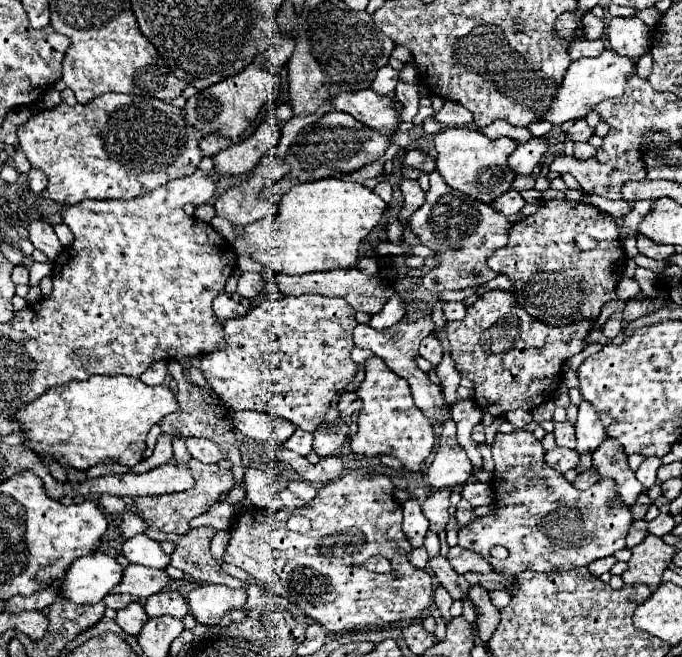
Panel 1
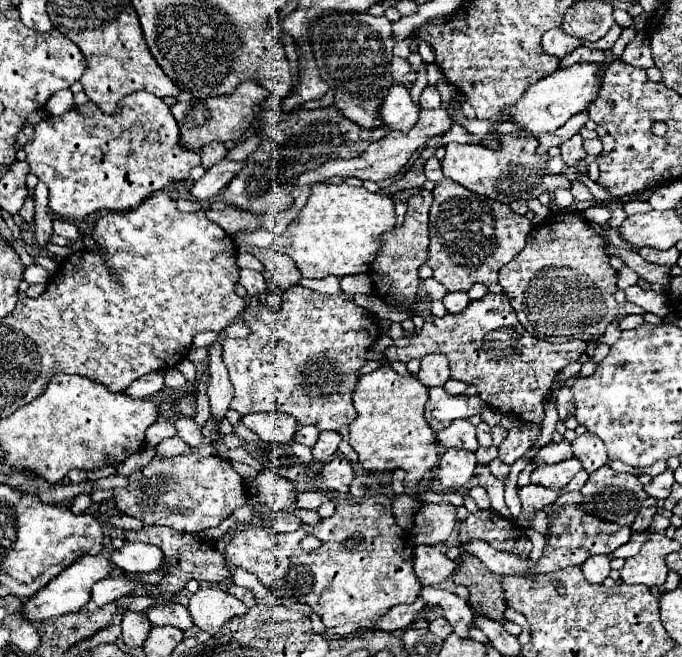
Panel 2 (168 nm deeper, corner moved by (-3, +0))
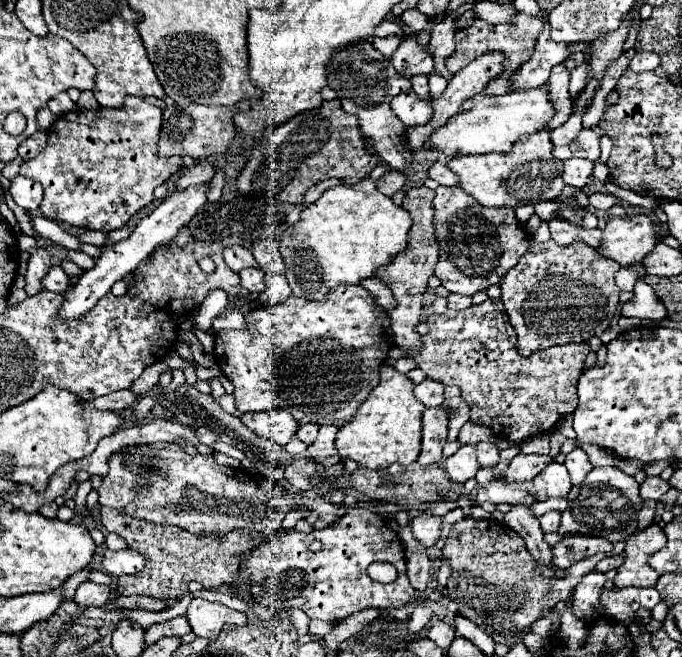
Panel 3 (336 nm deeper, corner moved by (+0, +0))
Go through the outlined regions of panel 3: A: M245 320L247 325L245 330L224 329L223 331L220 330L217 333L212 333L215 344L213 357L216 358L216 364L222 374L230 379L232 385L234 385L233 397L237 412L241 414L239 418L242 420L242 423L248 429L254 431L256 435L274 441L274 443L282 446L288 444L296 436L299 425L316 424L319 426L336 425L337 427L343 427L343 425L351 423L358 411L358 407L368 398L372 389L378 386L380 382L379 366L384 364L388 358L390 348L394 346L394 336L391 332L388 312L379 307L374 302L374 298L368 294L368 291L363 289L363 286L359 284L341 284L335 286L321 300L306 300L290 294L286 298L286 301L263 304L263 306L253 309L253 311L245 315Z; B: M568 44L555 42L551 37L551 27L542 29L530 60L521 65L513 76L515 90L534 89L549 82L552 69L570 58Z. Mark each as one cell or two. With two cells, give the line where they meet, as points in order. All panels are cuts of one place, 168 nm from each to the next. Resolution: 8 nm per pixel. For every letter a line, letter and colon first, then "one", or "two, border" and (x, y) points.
A: two, border (241, 414), (246, 411), (283, 408), (299, 424)
B: one

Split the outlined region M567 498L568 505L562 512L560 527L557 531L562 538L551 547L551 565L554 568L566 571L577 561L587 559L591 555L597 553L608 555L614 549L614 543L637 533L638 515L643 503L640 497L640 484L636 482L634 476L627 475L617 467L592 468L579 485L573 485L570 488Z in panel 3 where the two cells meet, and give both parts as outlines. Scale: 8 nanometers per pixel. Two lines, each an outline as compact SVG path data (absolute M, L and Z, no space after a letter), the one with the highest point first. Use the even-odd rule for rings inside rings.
M598 467L568 492L568 505L562 512L558 534L581 533L605 537L612 544L637 533L638 515L642 508L640 484L617 467Z
M581 533L565 534L551 547L551 565L566 571L581 559L587 559L597 553L608 555L612 549L614 544L605 537Z

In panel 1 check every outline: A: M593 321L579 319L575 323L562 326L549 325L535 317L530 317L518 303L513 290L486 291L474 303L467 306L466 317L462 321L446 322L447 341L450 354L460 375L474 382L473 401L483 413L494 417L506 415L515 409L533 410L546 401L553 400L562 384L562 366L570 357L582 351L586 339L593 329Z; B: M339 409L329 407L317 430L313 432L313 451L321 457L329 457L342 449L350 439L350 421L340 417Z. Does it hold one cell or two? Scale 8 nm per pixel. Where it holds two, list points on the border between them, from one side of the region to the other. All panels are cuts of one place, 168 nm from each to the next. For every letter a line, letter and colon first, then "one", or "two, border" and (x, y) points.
A: one
B: one

